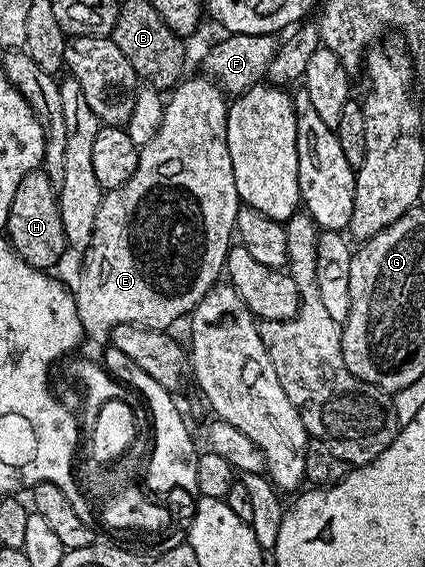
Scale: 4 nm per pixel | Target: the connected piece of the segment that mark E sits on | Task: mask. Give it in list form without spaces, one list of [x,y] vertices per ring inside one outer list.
[[[200,77],[201,79],[182,78],[176,87],[168,92],[163,106],[165,112],[161,118],[159,129],[151,141],[139,150],[139,165],[135,165],[135,173],[123,181],[115,189],[105,191],[101,197],[99,213],[95,213],[95,227],[89,247],[83,252],[85,264],[81,271],[85,279],[81,279],[75,286],[75,298],[77,301],[77,312],[81,322],[81,330],[86,336],[101,335],[108,336],[115,325],[120,323],[134,323],[136,327],[146,327],[152,331],[165,331],[172,323],[177,323],[186,318],[199,305],[199,301],[208,291],[213,288],[214,283],[222,278],[225,270],[225,259],[228,257],[229,249],[235,239],[236,217],[243,206],[239,193],[235,189],[235,169],[231,169],[231,153],[227,149],[227,129],[225,128],[225,117],[227,114],[227,96],[212,79]]]

